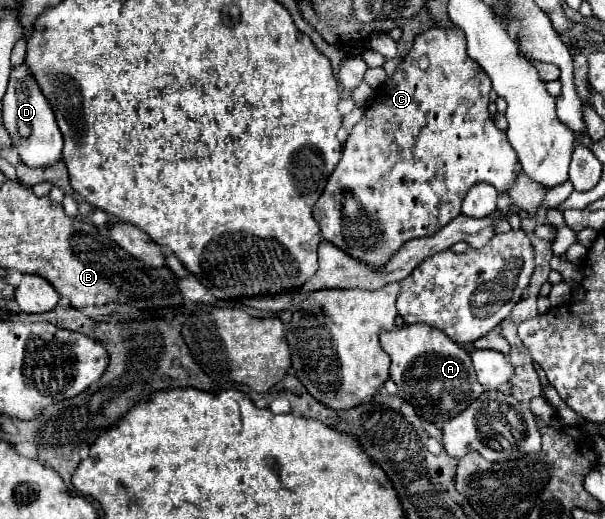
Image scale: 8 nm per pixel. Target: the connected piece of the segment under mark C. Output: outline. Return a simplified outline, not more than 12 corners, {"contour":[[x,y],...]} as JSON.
{"contour":[[459,27],[415,37],[313,209],[381,267],[509,191]]}

